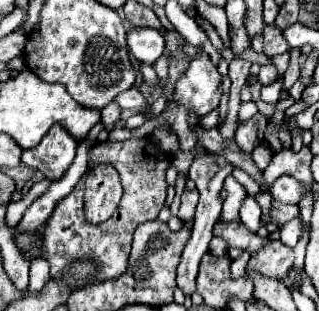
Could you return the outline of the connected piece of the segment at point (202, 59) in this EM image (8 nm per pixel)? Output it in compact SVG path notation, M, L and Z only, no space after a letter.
M201 52L187 68L187 72L179 78L179 82L175 84L175 94L173 98L169 100L167 108L161 112L159 118L167 118L167 122L171 122L177 130L177 136L179 136L180 148L183 150L189 150L197 144L197 138L195 138L195 132L189 128L187 124L187 116L189 112L195 112L199 116L205 116L209 114L211 110L215 110L219 106L219 100L221 100L221 74L215 66L211 66L213 62L209 60L209 54L207 52Z

